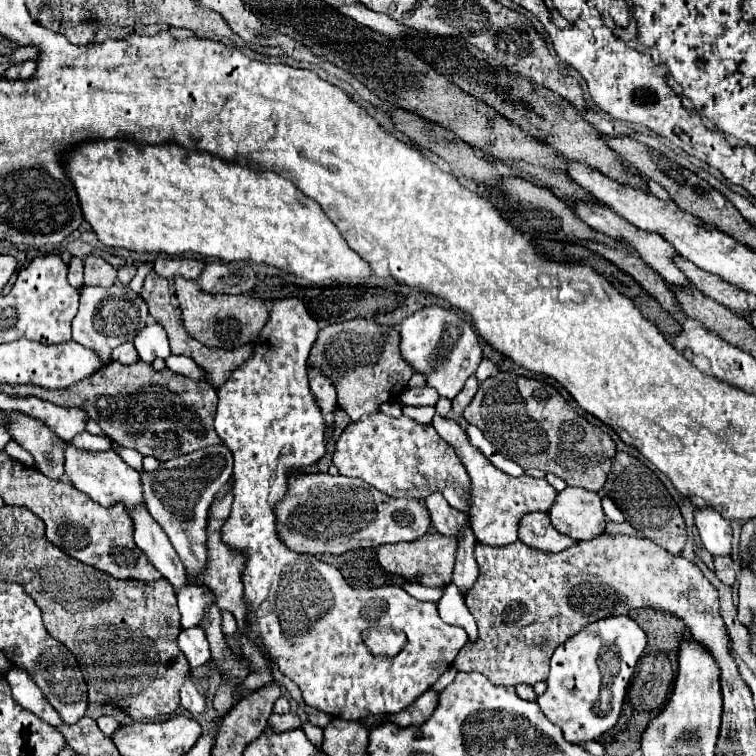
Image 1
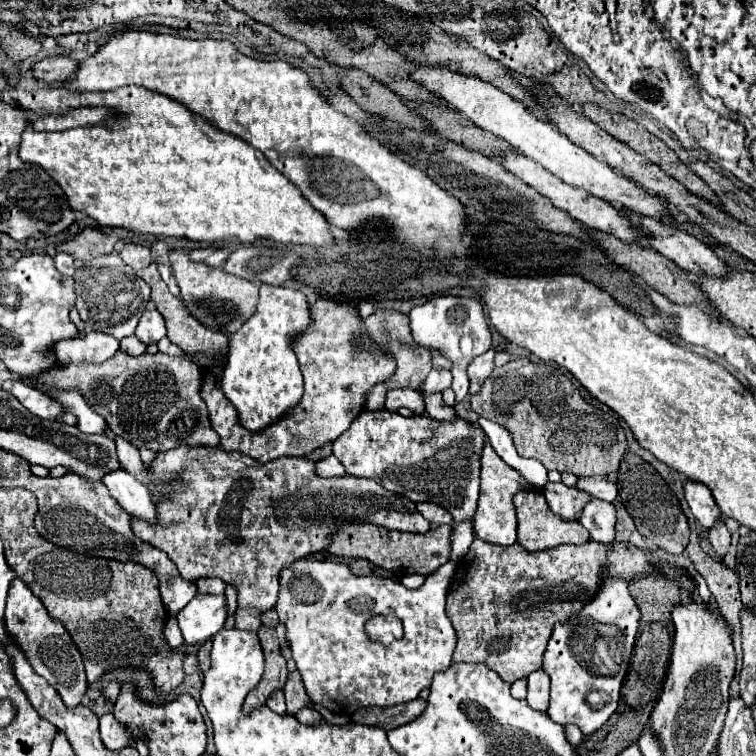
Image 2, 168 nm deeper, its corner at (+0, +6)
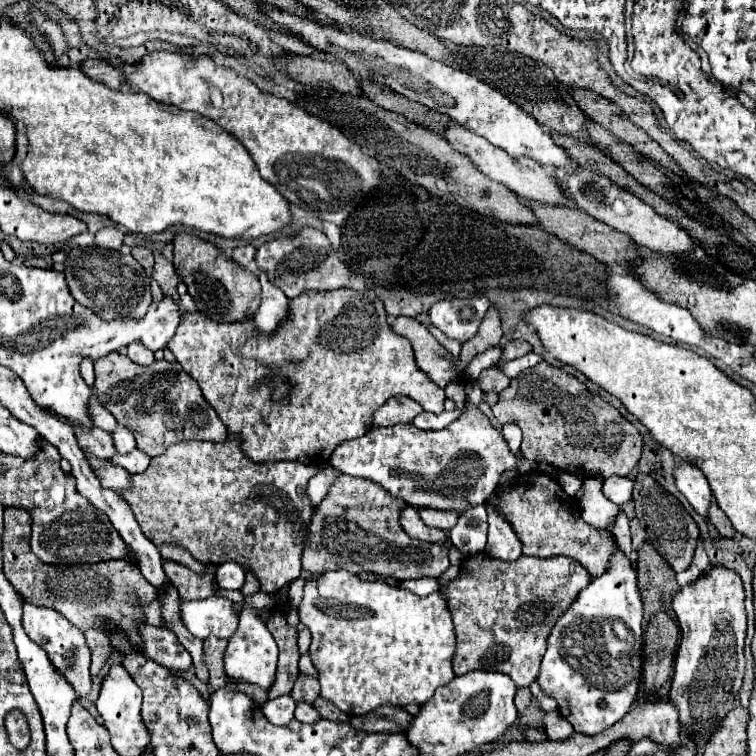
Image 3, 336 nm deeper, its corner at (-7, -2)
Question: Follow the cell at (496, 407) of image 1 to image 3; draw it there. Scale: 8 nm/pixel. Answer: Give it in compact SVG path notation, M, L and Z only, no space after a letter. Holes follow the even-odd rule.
M540 362L526 372L512 378L510 386L498 394L498 402L492 406L492 414L498 424L518 424L522 430L522 446L520 452L530 462L546 462L560 472L570 474L584 474L586 464L586 478L592 476L628 476L640 460L642 454L642 438L634 424L618 414L614 406L604 402L598 396L592 396L584 384L578 382L572 374L550 366L548 362Z

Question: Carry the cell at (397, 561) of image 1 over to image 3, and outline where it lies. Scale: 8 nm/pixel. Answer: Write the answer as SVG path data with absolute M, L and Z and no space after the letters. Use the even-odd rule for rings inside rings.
M342 474L332 484L328 496L316 508L304 542L302 568L316 576L328 570L348 570L352 574L372 572L396 580L414 580L422 576L438 578L450 566L450 542L420 542L400 528L400 508L404 502L392 498L382 486L364 478Z

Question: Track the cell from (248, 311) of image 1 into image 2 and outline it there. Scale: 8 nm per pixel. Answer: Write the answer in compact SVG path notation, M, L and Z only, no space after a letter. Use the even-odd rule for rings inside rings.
M173 248L169 254L169 260L171 260L173 276L181 288L181 298L189 314L195 316L203 326L215 332L231 334L237 328L241 328L241 324L247 318L253 316L257 308L257 286L253 282L241 280L233 274L225 274L221 268L211 268L211 266L205 266L203 262L193 262L187 250L183 248L179 250Z

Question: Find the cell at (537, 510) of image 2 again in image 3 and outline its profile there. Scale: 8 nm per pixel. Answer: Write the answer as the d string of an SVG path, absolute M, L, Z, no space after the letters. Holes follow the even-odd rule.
M542 472L520 474L514 482L514 488L502 496L492 496L490 504L498 506L500 512L512 522L514 532L522 542L522 552L526 556L536 558L552 558L552 556L568 556L576 562L584 564L586 570L596 578L604 574L608 566L608 554L612 554L614 540L598 530L592 530L580 518L580 504L570 498L556 480L550 480Z

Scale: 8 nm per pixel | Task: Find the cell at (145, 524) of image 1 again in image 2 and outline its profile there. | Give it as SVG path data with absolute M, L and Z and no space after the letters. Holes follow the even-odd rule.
M123 468L113 470L113 474L105 474L103 484L127 514L155 522L157 510L151 502L151 494L141 482L137 482L137 478L133 478L133 474L127 474Z

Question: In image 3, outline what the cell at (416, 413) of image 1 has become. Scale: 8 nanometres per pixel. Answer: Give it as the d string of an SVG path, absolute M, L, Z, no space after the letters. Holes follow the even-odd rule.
M396 396L376 410L374 426L396 426L402 422L412 422L414 416L418 416L420 412L422 412L422 406L416 404L412 398Z

